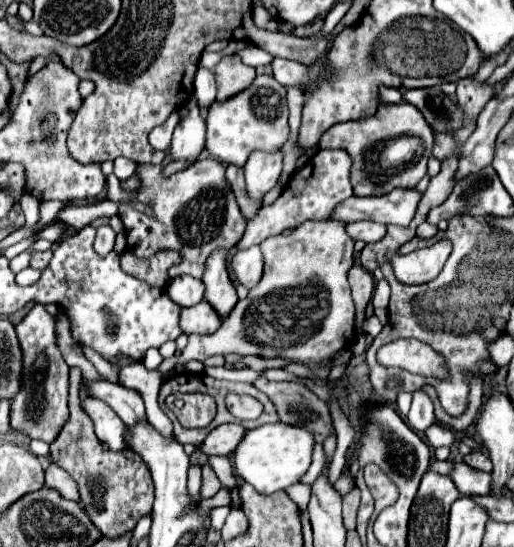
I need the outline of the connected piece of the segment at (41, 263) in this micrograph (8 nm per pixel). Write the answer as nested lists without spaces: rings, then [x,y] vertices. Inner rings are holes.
[[[37,251],[37,253],[33,253],[31,255],[31,267],[33,269],[45,269],[47,265],[49,265],[49,261],[51,261],[51,257],[53,257],[53,251],[45,251],[45,253],[41,253],[41,251]]]

